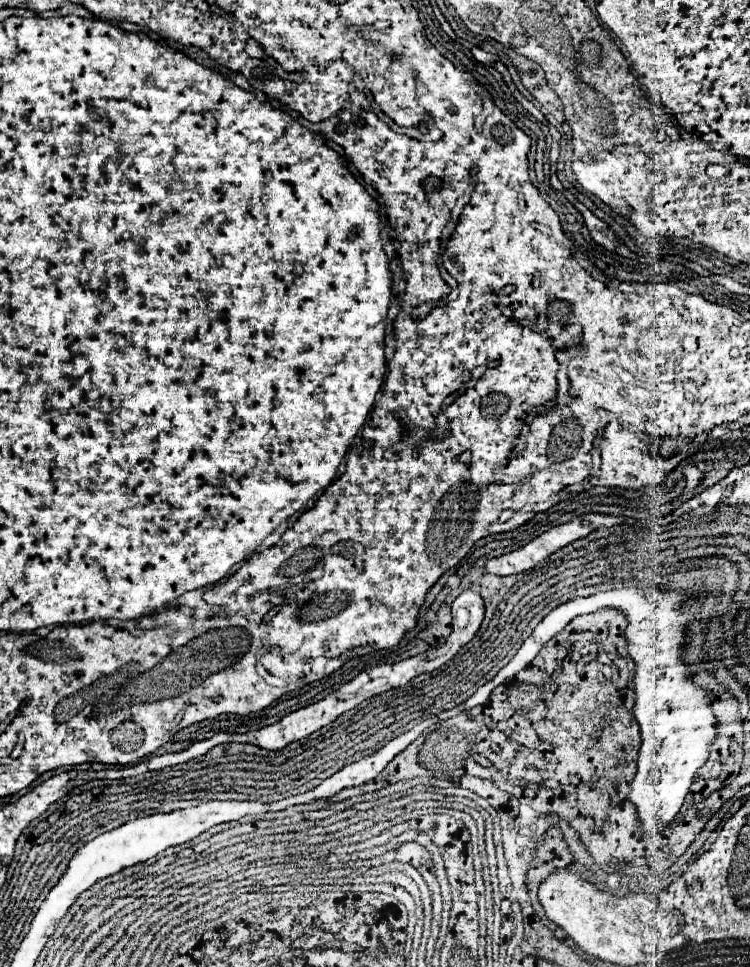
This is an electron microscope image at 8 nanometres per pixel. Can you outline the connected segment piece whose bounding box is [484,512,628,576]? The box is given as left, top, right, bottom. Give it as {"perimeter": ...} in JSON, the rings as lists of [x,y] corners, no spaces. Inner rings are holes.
{"perimeter":[[[598,512],[580,514],[580,516],[576,516],[574,520],[570,520],[570,522],[566,522],[566,524],[560,524],[560,526],[554,526],[554,528],[542,532],[540,536],[536,536],[536,538],[534,538],[532,542],[528,542],[526,546],[522,546],[522,548],[518,548],[518,550],[512,550],[510,554],[504,554],[504,556],[498,556],[498,558],[488,560],[486,566],[484,566],[484,570],[490,572],[490,574],[498,574],[498,576],[510,576],[510,574],[524,572],[524,570],[536,566],[538,562],[546,560],[546,558],[548,558],[552,552],[556,552],[558,548],[562,548],[562,546],[566,546],[566,544],[570,544],[570,542],[574,542],[574,540],[578,540],[578,538],[590,534],[592,530],[602,528],[602,526],[624,524],[626,520],[628,520],[628,518],[624,518],[624,516],[614,516],[614,514],[598,514]]]}

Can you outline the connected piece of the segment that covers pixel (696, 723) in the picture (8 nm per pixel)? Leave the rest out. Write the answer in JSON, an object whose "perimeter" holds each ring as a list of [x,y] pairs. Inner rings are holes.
{"perimeter":[[[630,586],[630,588],[604,590],[588,598],[578,596],[556,606],[548,616],[540,620],[532,636],[524,640],[514,658],[490,682],[480,686],[470,698],[466,698],[462,704],[450,710],[450,716],[456,716],[462,710],[484,704],[498,684],[506,682],[506,678],[526,668],[536,658],[540,648],[552,636],[562,632],[564,626],[576,616],[590,614],[606,606],[620,608],[630,622],[626,628],[626,638],[628,638],[628,652],[632,660],[636,660],[634,716],[638,720],[642,734],[642,746],[638,752],[638,772],[632,782],[630,800],[638,808],[638,818],[646,834],[662,832],[670,824],[670,820],[678,814],[686,794],[690,792],[696,772],[706,764],[710,756],[710,746],[716,742],[718,736],[716,716],[714,712],[710,712],[710,696],[706,696],[706,688],[694,688],[694,684],[690,684],[690,676],[686,676],[686,664],[678,660],[678,652],[682,652],[682,624],[686,624],[686,612],[678,612],[678,608],[674,608],[674,600],[658,600],[658,604],[654,604],[654,600],[646,600],[646,596],[654,596],[658,588],[662,586],[654,588]]]}

